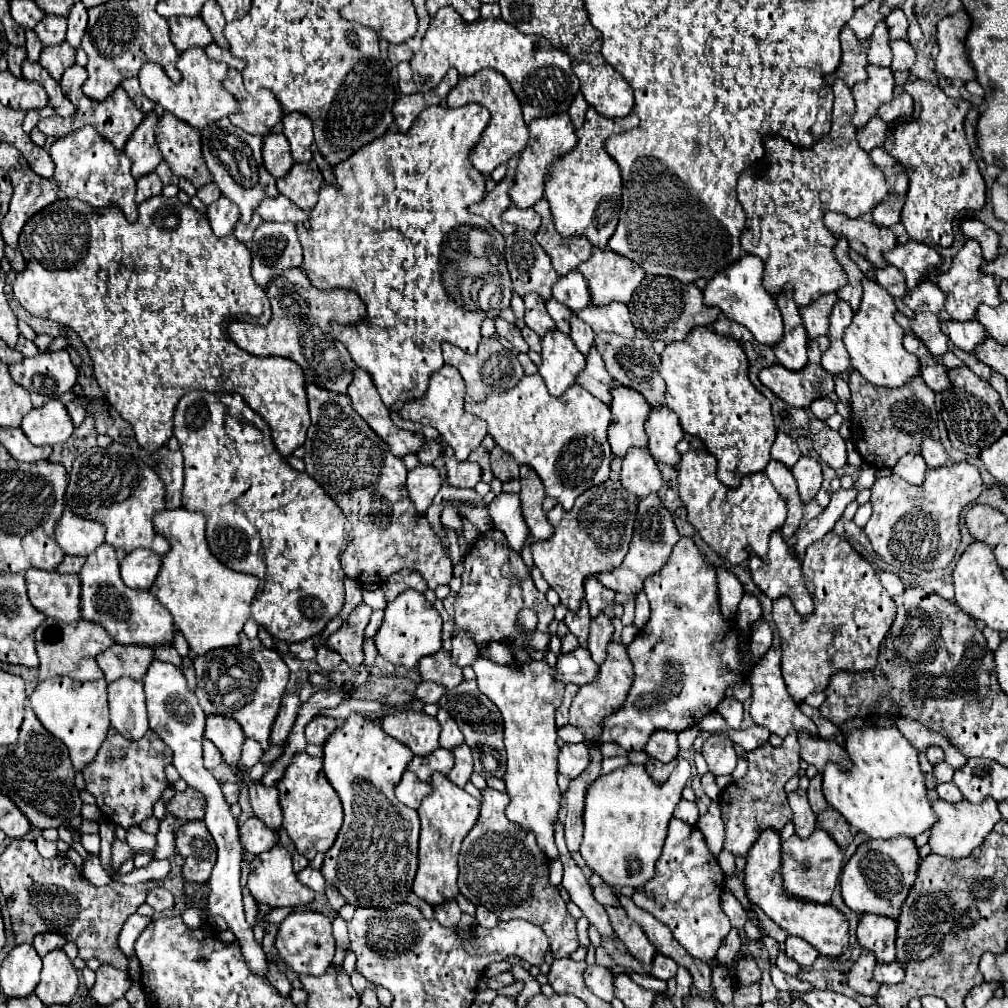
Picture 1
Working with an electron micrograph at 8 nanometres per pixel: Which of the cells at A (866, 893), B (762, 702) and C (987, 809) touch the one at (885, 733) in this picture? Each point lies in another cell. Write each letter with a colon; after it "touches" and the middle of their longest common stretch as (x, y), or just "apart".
A: touches (892, 838)
B: apart
C: touches (935, 813)

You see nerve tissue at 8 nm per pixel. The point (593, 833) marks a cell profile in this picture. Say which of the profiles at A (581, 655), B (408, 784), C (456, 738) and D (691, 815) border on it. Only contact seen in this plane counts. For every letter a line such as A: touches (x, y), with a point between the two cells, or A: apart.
A: apart
B: apart
C: apart
D: touches (676, 807)

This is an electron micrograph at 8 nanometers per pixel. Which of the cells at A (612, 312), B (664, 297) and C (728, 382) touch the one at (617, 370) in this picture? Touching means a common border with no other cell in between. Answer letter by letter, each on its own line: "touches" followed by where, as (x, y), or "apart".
A: touches (616, 334)
B: touches (646, 336)
C: touches (662, 378)

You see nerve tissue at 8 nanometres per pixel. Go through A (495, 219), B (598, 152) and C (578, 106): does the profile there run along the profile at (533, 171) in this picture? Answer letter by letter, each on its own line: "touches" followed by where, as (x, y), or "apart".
A: touches (510, 189)
B: touches (557, 160)
C: touches (571, 121)

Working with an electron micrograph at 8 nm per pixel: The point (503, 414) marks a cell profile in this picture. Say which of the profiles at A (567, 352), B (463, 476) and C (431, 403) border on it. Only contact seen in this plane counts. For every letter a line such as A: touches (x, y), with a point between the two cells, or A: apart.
A: touches (548, 389)
B: apart
C: touches (476, 416)

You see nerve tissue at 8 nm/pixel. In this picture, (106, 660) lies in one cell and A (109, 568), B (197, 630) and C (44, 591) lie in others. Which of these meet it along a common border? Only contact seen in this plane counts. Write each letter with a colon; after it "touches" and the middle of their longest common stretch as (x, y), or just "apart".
A: touches (134, 644)
B: apart
C: apart

